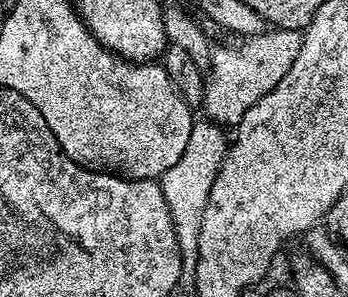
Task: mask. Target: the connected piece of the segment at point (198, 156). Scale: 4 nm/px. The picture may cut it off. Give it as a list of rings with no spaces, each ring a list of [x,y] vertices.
[[[208,118],[196,119],[189,130],[189,142],[185,145],[185,154],[181,154],[176,164],[169,166],[169,170],[165,170],[165,174],[158,181],[165,194],[169,214],[175,223],[179,252],[183,255],[184,273],[191,274],[195,271],[195,255],[197,255],[205,202],[209,198],[209,190],[213,190],[213,182],[219,173],[219,163],[226,156],[228,147],[228,133],[220,125]]]

